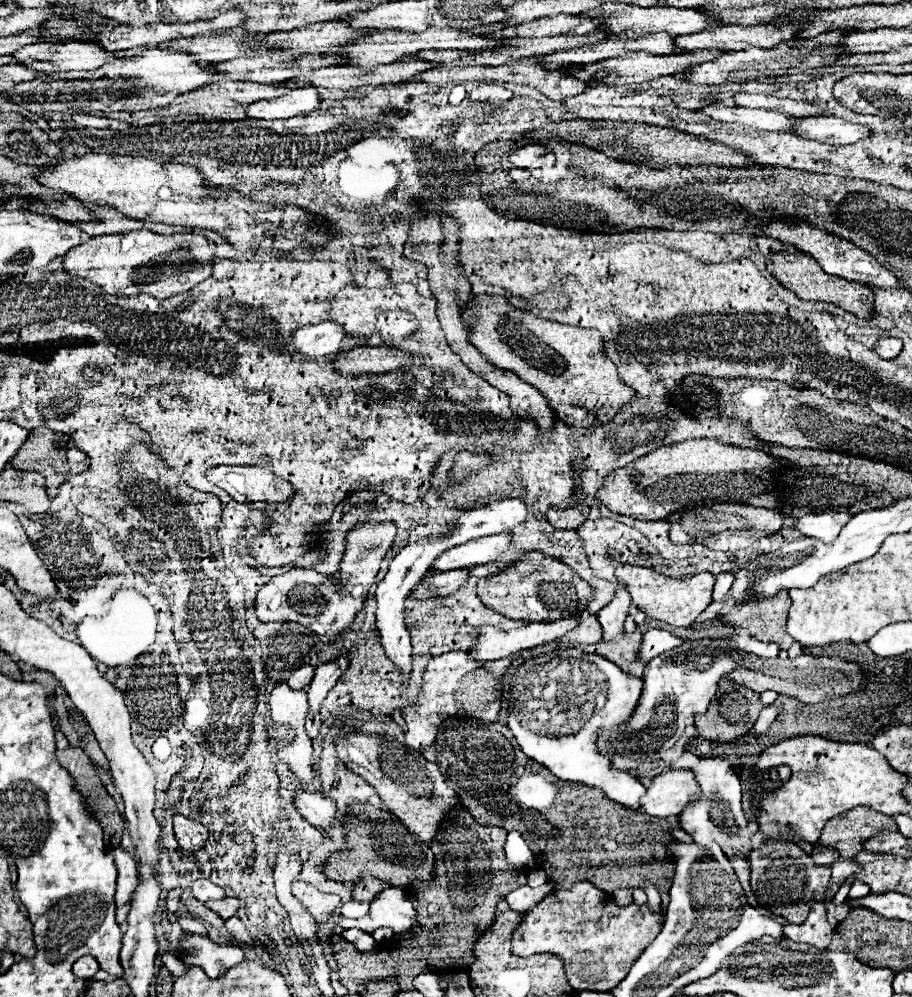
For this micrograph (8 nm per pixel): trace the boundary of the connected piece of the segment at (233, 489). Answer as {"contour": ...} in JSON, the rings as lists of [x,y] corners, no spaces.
{"contour":[[[220,465],[208,471],[208,479],[222,487],[238,503],[256,503],[256,501],[286,501],[294,495],[294,487],[282,477],[266,471],[266,467],[248,467],[248,465]]]}

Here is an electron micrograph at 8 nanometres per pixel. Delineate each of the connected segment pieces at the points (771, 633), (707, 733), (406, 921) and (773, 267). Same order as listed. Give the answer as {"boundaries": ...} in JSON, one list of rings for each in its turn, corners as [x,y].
{"boundaries":[[[[780,591],[772,599],[758,599],[734,607],[728,615],[722,615],[720,621],[732,627],[748,629],[748,633],[758,641],[772,641],[780,649],[790,649],[794,639],[786,631],[788,609],[790,609],[788,591]]],[[[722,679],[718,685],[718,693],[712,699],[708,711],[704,715],[696,715],[696,729],[698,729],[700,737],[710,739],[710,741],[734,741],[738,737],[746,735],[754,727],[762,707],[764,707],[764,703],[760,701],[758,693],[754,693],[748,687],[742,687],[730,679]]],[[[386,887],[380,897],[370,903],[370,915],[356,921],[354,927],[374,933],[380,927],[388,927],[398,935],[398,925],[402,925],[402,935],[412,935],[416,929],[416,909],[408,893],[400,887]]],[[[778,251],[766,257],[768,271],[790,291],[794,291],[800,299],[814,299],[814,301],[828,301],[834,303],[860,319],[868,319],[874,307],[874,295],[870,287],[862,287],[860,283],[850,283],[848,279],[838,279],[836,275],[828,275],[822,267],[802,251]]]]}

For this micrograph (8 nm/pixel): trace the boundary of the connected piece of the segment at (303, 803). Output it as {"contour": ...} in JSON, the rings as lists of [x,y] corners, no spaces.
{"contour":[[[302,793],[296,801],[298,811],[320,831],[330,831],[336,819],[336,805],[334,801],[318,795],[318,793]]]}

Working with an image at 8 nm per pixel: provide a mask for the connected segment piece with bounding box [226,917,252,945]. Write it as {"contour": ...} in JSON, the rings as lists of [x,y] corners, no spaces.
{"contour":[[[232,917],[230,921],[226,921],[226,929],[228,929],[228,933],[230,933],[232,937],[236,937],[240,943],[244,943],[244,945],[250,945],[250,943],[252,943],[252,941],[250,941],[252,937],[248,935],[244,923],[242,923],[238,917]]]}

